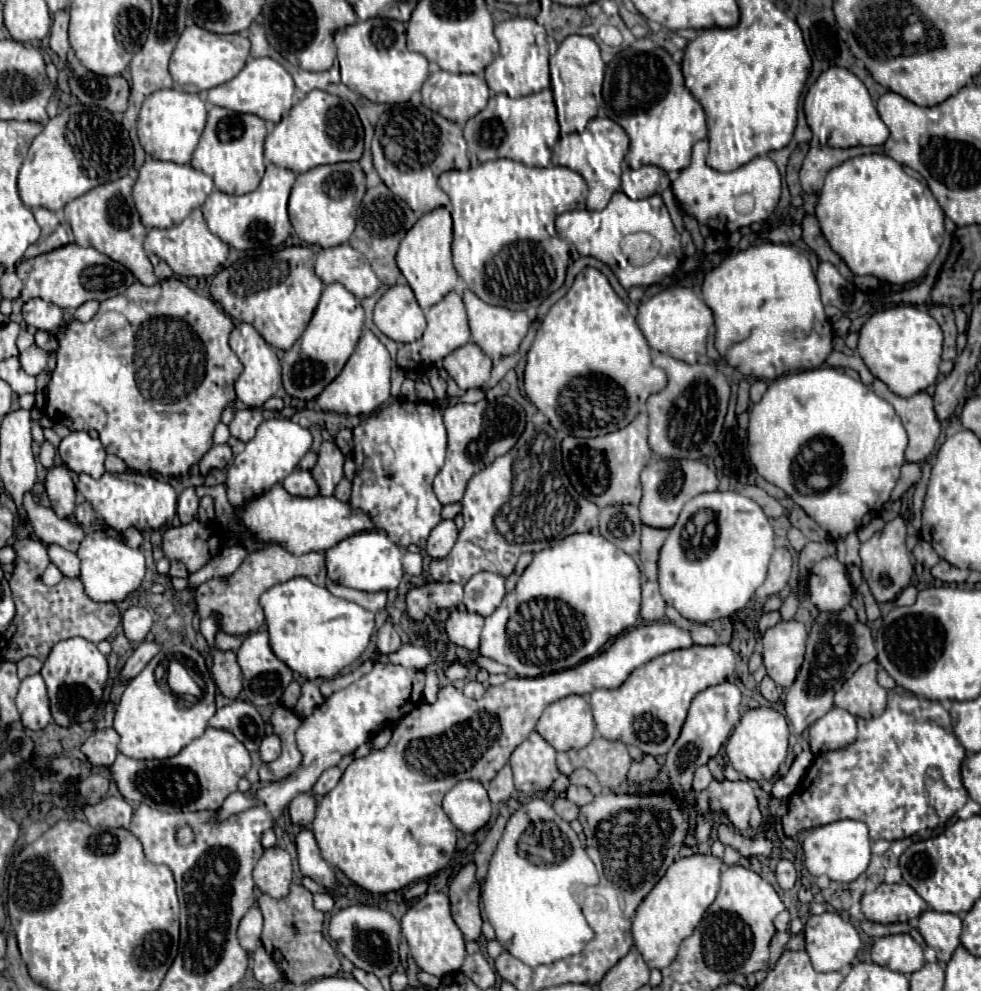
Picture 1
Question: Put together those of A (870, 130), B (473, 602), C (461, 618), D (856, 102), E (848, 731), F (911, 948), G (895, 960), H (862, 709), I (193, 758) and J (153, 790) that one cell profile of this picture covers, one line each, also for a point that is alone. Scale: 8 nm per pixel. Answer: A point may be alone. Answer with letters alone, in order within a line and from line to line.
A D
B
C
E
F G
H
I J

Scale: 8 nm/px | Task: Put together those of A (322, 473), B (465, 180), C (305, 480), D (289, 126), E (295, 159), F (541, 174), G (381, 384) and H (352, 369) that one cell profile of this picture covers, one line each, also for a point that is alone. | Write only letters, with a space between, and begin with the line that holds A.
A
B F
C
D E
G H

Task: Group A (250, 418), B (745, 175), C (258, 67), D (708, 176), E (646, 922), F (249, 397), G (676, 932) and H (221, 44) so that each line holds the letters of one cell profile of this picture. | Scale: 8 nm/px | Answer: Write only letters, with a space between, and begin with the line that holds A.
A
B D
C
E G
F
H

